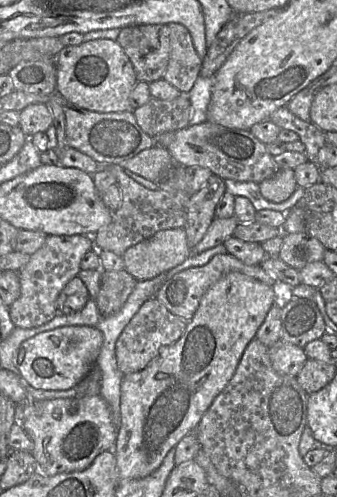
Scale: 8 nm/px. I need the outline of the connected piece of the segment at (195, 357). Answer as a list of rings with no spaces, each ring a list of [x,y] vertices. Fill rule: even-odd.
[[[239,272],[228,273],[204,293],[193,318],[176,342],[164,347],[144,369],[123,377],[120,423],[113,450],[120,481],[150,475],[161,465],[170,449],[187,434],[195,433],[205,412],[231,380],[247,345],[255,338],[274,302],[272,286]]]

